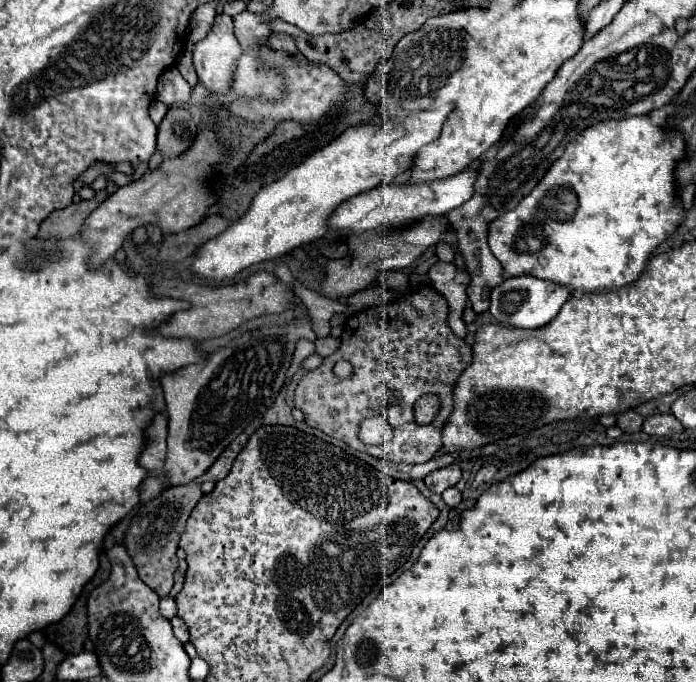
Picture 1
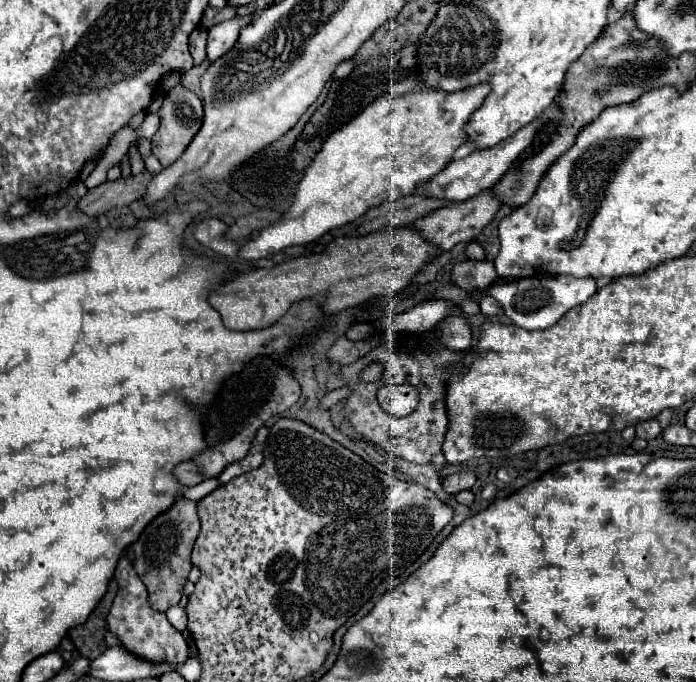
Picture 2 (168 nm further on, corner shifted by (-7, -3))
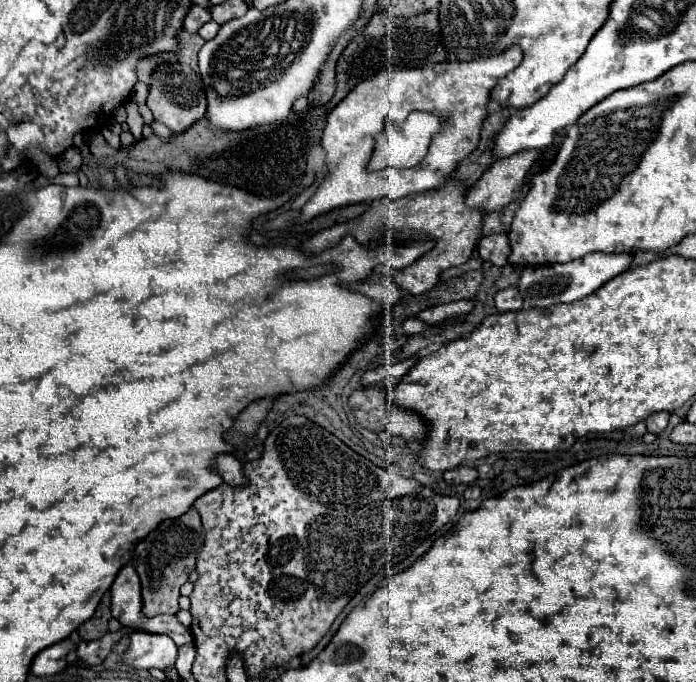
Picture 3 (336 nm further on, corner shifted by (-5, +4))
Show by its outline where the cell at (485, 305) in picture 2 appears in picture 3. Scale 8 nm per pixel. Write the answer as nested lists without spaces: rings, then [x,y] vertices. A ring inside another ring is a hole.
[[[508,287],[508,289],[502,289],[496,293],[494,303],[496,303],[496,309],[502,313],[504,311],[518,311],[518,309],[522,309],[522,295],[516,287]]]

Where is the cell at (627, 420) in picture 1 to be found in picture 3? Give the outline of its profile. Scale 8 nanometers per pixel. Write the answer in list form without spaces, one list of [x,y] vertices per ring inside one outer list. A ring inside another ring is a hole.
[[[660,411],[660,413],[654,413],[646,419],[646,427],[650,433],[662,433],[666,427],[668,427],[668,421],[670,421],[670,413],[666,411]]]

